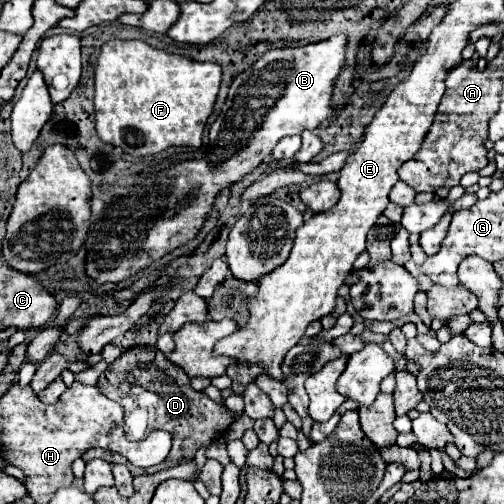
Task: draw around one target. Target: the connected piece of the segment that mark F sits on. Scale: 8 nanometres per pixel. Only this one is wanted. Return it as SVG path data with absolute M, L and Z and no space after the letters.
M110 40L102 46L96 64L96 132L100 140L120 146L132 156L158 154L170 146L200 148L206 120L212 114L222 82L222 68L214 62L194 62L148 46L142 40Z

